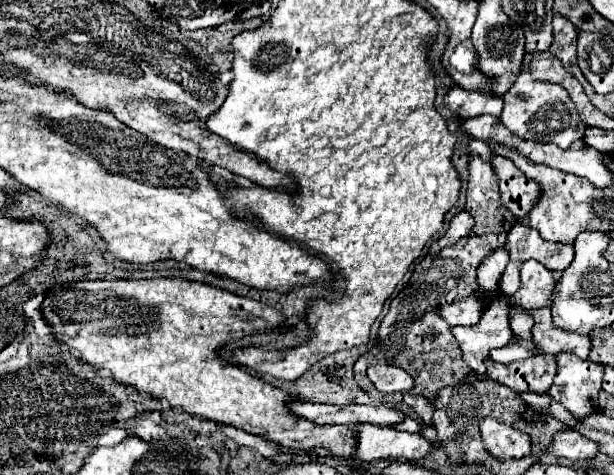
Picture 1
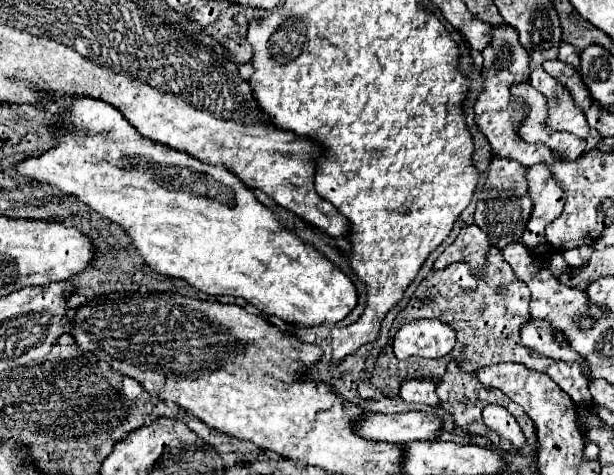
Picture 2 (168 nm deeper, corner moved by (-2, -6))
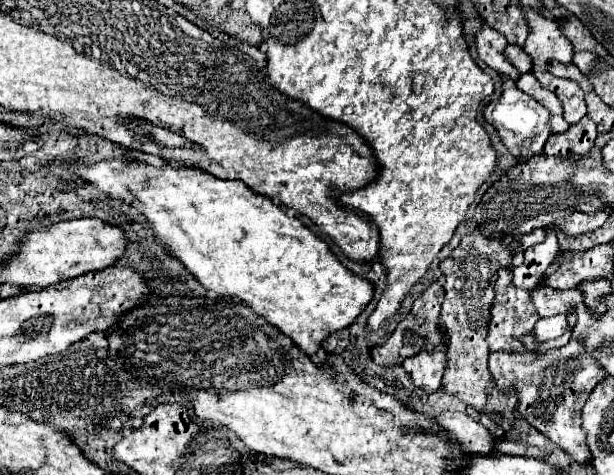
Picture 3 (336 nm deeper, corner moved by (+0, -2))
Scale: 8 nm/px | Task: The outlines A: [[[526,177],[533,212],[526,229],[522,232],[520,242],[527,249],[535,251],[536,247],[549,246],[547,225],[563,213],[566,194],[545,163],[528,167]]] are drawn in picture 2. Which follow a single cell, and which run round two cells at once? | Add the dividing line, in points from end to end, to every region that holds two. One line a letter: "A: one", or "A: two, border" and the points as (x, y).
A: one

